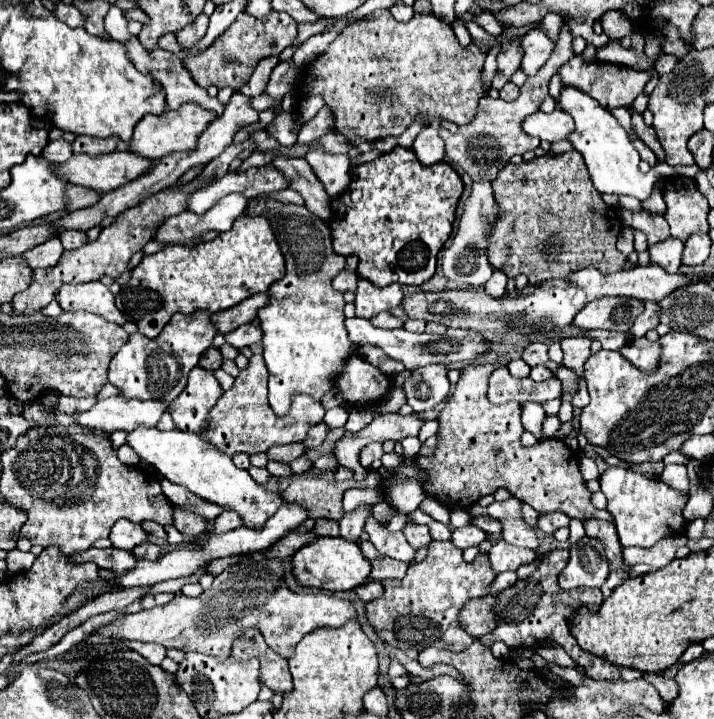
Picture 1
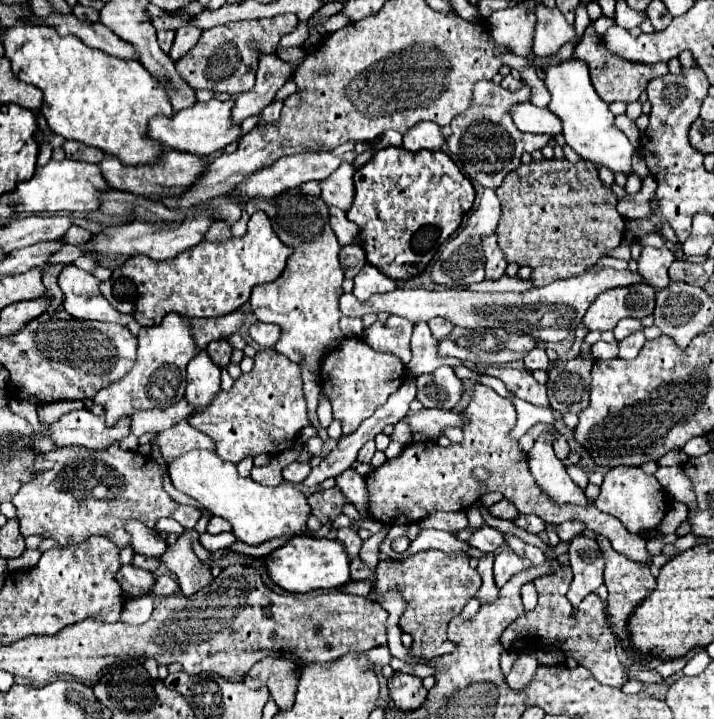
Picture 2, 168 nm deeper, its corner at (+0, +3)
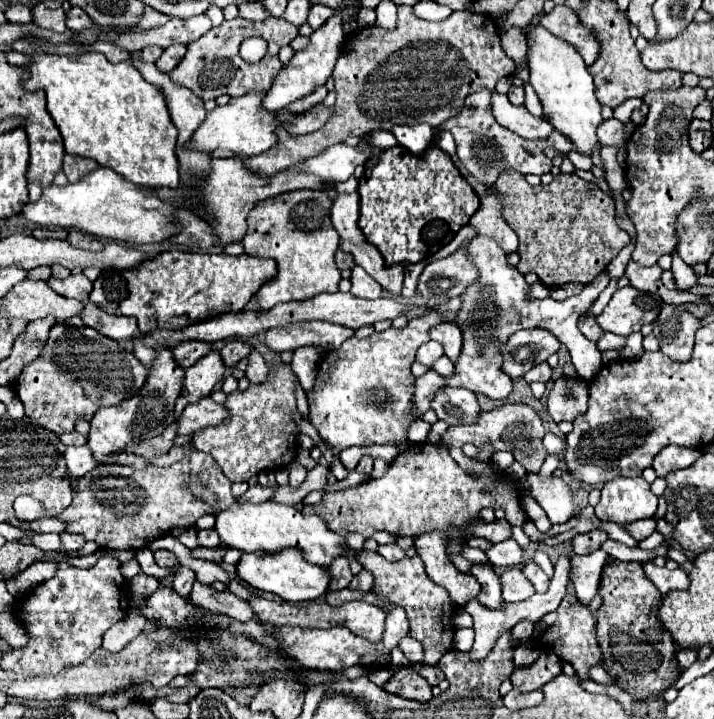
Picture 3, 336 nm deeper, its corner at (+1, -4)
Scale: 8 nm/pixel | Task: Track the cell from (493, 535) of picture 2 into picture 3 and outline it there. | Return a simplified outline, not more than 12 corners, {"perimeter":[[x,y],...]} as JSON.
{"perimeter":[[514,538],[486,550],[496,568],[518,566],[524,550]]}

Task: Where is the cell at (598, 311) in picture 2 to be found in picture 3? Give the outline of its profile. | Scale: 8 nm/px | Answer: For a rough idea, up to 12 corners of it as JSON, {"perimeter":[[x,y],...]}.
{"perimeter":[[624,286],[596,322],[604,332],[628,336],[654,322],[662,302]]}

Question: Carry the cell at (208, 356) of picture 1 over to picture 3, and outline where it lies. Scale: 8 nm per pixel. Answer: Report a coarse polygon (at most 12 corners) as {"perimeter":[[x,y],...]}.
{"perimeter":[[234,340],[220,350],[228,368],[248,356],[252,346]]}

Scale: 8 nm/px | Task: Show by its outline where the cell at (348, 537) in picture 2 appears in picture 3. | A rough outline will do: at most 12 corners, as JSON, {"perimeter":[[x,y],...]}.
{"perimeter":[[340,554],[332,564],[330,590],[346,588],[352,580],[350,560]]}

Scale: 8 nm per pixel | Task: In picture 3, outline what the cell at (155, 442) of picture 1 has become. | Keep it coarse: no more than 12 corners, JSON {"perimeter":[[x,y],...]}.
{"perimeter":[[198,476],[188,490],[216,508],[220,540],[242,552],[280,552],[330,566],[342,536],[296,506],[236,500],[222,508]]}

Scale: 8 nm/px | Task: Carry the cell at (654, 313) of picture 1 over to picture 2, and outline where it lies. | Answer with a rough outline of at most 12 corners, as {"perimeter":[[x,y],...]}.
{"perimeter":[[621,319],[613,329],[617,341],[643,329],[639,319]]}

